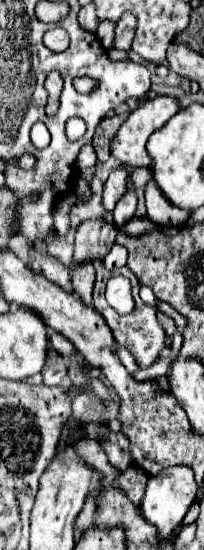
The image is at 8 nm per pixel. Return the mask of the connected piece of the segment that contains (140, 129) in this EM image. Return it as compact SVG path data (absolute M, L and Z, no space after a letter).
M158 95L156 99L144 103L120 125L110 145L112 155L120 159L126 169L152 165L152 157L146 151L146 141L178 111L180 101L174 95Z

